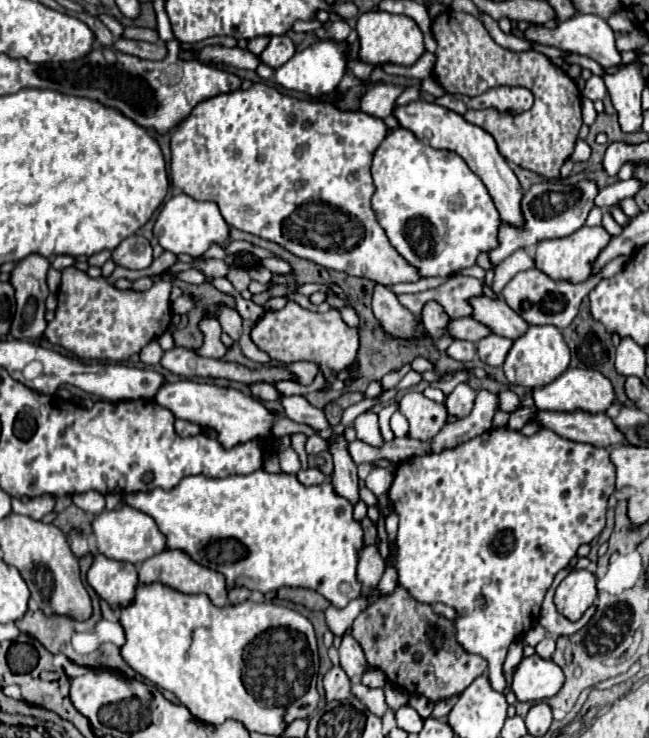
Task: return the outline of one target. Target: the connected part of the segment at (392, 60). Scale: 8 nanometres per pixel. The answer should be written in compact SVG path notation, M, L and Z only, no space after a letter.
M366 12L358 16L356 32L360 40L358 58L372 66L384 66L384 64L412 66L424 54L422 32L408 16L394 16L388 12Z

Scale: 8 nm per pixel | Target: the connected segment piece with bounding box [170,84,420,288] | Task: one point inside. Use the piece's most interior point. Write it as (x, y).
(298, 173)

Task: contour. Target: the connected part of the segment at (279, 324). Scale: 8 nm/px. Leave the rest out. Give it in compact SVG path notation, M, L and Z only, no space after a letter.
M288 302L278 312L266 312L264 318L260 318L258 324L252 328L250 336L260 350L264 350L270 358L278 362L318 362L328 380L334 380L340 370L350 366L358 350L358 330L346 326L340 318L340 312L310 312L296 302Z

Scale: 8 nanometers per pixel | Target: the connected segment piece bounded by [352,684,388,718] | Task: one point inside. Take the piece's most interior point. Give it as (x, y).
(374, 700)

